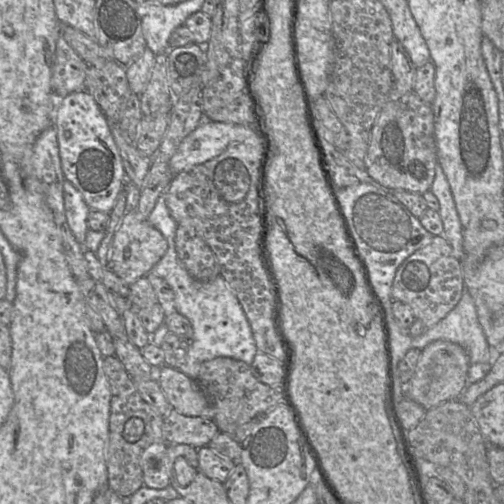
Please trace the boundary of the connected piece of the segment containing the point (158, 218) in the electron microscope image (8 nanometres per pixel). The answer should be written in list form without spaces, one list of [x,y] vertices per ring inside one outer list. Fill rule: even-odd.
[[[165,194],[157,199],[147,221],[167,241],[165,254],[153,266],[151,272],[168,283],[174,292],[176,312],[185,316],[193,328],[188,353],[176,369],[195,380],[200,365],[216,357],[229,357],[251,365],[258,349],[241,304],[221,276],[208,282],[198,281],[189,275],[179,261],[175,249],[177,223],[171,217],[165,201]]]

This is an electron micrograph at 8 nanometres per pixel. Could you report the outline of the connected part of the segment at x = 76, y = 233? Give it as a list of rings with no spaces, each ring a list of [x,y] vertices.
[[[67,180],[63,184],[63,197],[67,224],[77,242],[82,245],[89,229],[87,217],[91,209],[82,194]]]

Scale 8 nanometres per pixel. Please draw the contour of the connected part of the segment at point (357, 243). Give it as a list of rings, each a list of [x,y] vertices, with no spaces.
[[[361,182],[356,185],[338,189],[339,201],[342,207],[343,218],[350,238],[353,241],[358,257],[362,261],[370,287],[376,299],[384,305],[384,313],[392,313],[391,303],[392,284],[398,267],[417,250],[427,246],[434,235],[428,232],[407,207],[393,194],[392,190],[382,187],[376,182]]]

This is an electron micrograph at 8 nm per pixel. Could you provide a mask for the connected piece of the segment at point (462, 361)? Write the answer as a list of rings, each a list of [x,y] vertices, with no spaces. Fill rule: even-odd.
[[[444,340],[432,342],[420,352],[413,377],[408,383],[403,384],[404,394],[426,410],[447,401],[458,400],[468,386],[471,362],[467,352],[460,345]]]

